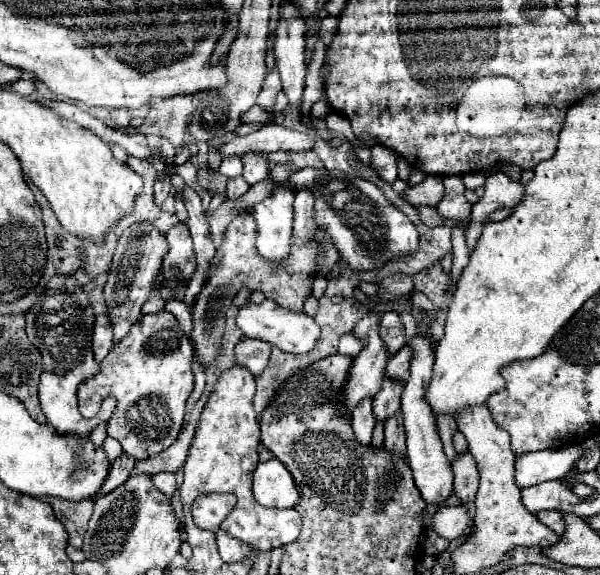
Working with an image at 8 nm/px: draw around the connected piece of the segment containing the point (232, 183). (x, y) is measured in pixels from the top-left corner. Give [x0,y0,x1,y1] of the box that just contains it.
[227,176,249,200]

